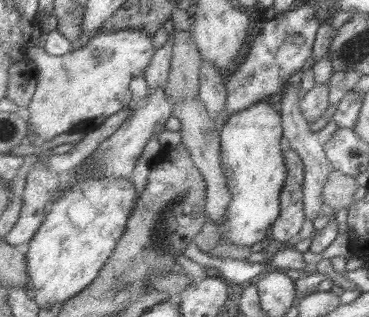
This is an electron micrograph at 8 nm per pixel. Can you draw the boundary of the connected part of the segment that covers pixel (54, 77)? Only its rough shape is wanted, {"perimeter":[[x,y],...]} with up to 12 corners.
{"perimeter":[[96,34],[39,68],[23,112],[37,143],[88,133],[127,108],[153,35]]}

